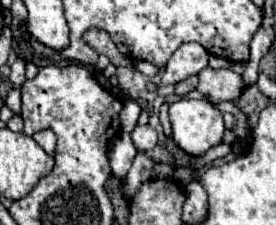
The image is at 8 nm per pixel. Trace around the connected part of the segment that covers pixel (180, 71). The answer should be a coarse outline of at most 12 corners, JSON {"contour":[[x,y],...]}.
{"contour":[[182,43],[170,57],[162,81],[152,91],[180,83],[208,67],[200,43]]}

